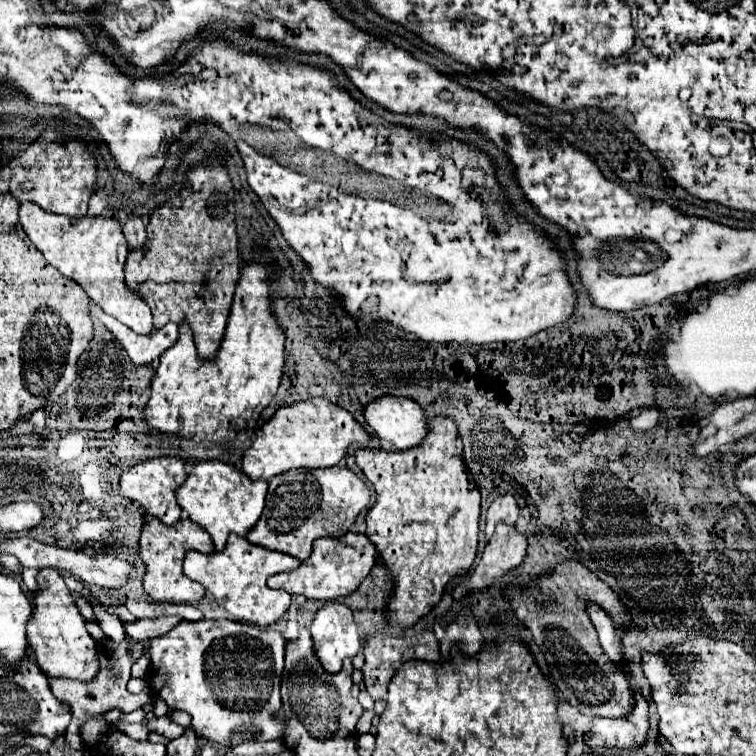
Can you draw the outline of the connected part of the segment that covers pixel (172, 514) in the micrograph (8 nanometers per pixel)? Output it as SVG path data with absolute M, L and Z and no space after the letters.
M154 458L154 460L144 460L142 464L126 470L120 478L120 494L128 500L134 500L140 504L140 508L152 516L158 518L160 522L174 526L180 516L182 510L176 504L176 488L180 488L186 480L186 470L184 470L184 462L180 458Z

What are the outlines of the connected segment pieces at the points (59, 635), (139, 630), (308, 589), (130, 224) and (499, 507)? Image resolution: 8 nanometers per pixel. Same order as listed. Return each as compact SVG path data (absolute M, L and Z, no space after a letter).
M42 568L38 574L40 592L34 598L34 622L28 626L28 642L34 650L38 668L48 678L72 678L92 682L100 670L96 656L96 640L86 630L84 616L76 608L76 598L70 594L58 570Z
M162 616L162 618L142 618L134 622L124 624L124 632L132 642L146 642L158 634L164 634L170 630L170 626L176 626L178 618L176 616Z
M346 532L342 538L320 538L314 542L314 550L306 562L298 566L298 570L282 572L270 578L268 588L286 590L290 594L302 594L312 600L334 602L348 594L352 594L362 580L370 574L372 566L376 564L376 550L364 534Z
M130 216L130 220L124 224L124 238L128 242L130 250L138 250L146 244L146 226L144 220L138 216Z
M502 494L498 496L492 506L488 508L488 516L486 516L486 536L490 538L494 534L494 528L498 522L506 522L506 524L512 524L516 526L516 520L518 520L518 504L516 504L516 498L512 494Z

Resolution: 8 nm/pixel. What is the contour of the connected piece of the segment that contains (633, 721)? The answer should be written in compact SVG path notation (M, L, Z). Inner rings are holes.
M638 692L638 706L634 706L630 718L594 718L584 742L592 748L632 752L646 742L648 728L648 702Z

